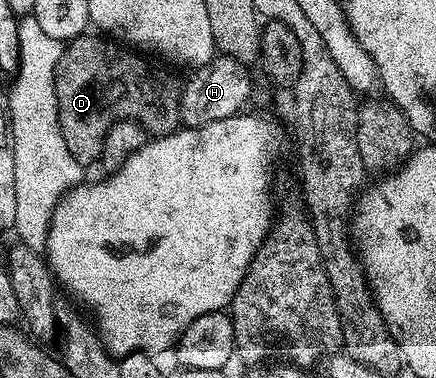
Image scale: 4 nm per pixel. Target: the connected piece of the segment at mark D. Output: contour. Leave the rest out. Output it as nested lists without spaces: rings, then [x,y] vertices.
[[[89,35],[76,36],[65,44],[55,70],[55,94],[59,110],[59,126],[63,130],[63,142],[67,142],[67,150],[71,150],[71,158],[75,158],[83,166],[89,166],[92,160],[93,163],[100,161],[103,142],[107,138],[110,126],[117,120],[139,118],[141,127],[154,137],[176,132],[181,124],[183,87],[180,79],[177,81],[169,72],[156,72],[147,61],[140,60],[145,58],[134,54],[128,47],[112,39],[102,38],[100,35],[97,35],[98,37]]]

